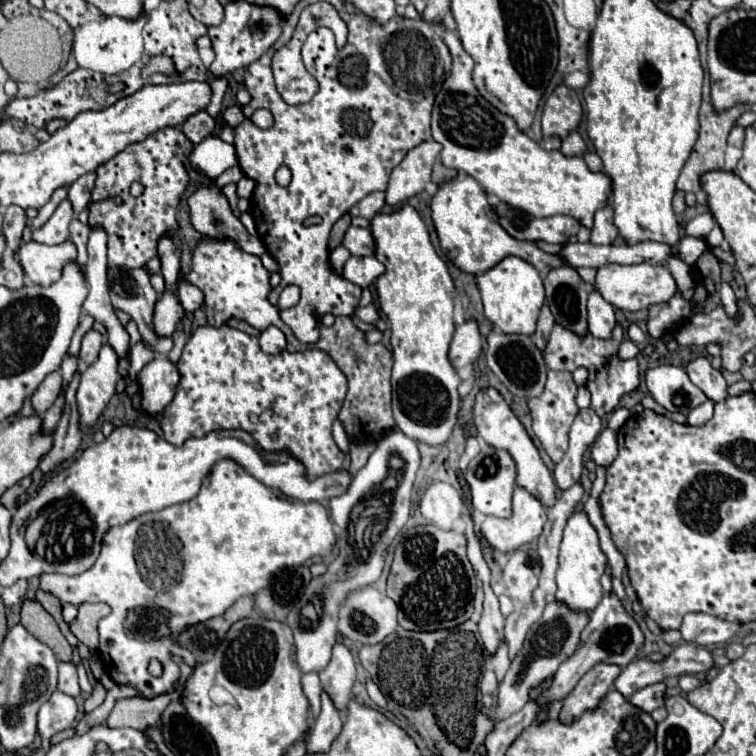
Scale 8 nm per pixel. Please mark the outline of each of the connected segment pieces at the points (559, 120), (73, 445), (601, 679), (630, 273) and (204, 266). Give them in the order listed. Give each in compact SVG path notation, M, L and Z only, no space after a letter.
M559 84L547 98L543 108L543 118L541 118L543 136L545 138L557 136L563 140L569 132L577 130L581 116L583 108L575 90L567 88L565 84Z
M79 370L75 372L73 380L67 386L65 392L65 412L57 424L57 430L53 434L53 446L45 454L45 458L39 462L39 468L43 474L53 472L55 466L71 458L77 448L81 446L81 430L79 430L79 412L77 412L77 402L75 402L75 392L79 386Z
M597 664L595 668L591 668L591 672L587 672L587 676L583 676L583 680L579 680L575 690L563 700L559 720L563 724L571 724L583 712L597 708L597 704L609 692L619 672L621 668L615 668L609 664Z
M605 264L605 266L597 268L593 288L603 296L603 300L607 300L611 306L615 306L619 310L647 310L653 304L667 302L677 292L677 284L675 284L671 272L667 272L667 266L663 266L663 264L659 264L659 266L653 266L653 264L637 264L637 266Z
M203 240L197 244L193 260L191 260L191 272L187 276L191 284L195 284L205 294L205 314L209 326L221 326L229 318L239 318L249 322L257 330L265 330L267 326L277 326L287 336L287 348L291 352L299 352L305 346L293 336L291 328L283 324L279 318L279 308L269 302L269 272L263 268L259 256L251 256L243 252L237 244L231 244L227 240Z

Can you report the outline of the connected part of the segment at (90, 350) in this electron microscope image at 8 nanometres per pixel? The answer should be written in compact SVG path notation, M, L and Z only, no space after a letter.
M89 330L85 336L83 336L83 344L81 344L81 352L79 352L79 358L85 362L85 364L93 364L99 356L99 350L103 346L103 336L97 332L97 330Z

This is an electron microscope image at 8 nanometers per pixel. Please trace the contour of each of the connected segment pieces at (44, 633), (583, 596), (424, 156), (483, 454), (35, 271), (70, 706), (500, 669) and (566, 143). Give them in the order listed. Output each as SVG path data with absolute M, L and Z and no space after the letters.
M25 600L23 608L21 608L21 624L43 644L47 644L59 660L63 662L71 662L71 654L73 648L69 646L69 642L65 640L65 636L61 634L57 622L53 620L53 616L35 600Z
M575 512L563 532L561 552L559 552L559 568L557 568L557 594L555 600L565 604L573 612L591 612L599 600L603 598L603 590L599 584L601 574L605 572L607 558L599 548L599 538L595 528L589 524L585 512Z
M427 140L415 146L391 172L391 180L385 190L385 202L397 206L407 202L411 196L423 192L425 184L431 178L431 168L439 152L441 146L435 144L435 140Z
M483 446L481 452L471 460L471 464L465 472L465 480L471 490L473 508L483 514L497 516L497 518L509 518L511 516L511 496L517 486L515 478L517 478L517 470L515 470L515 462L513 462L511 454L507 450Z
M31 240L27 244L21 244L17 256L25 276L33 284L49 286L59 280L63 266L67 262L73 262L77 252L75 252L75 244L71 242L63 242L59 246L45 246Z
M56 688L53 696L39 710L39 734L43 738L43 746L49 746L49 738L53 734L71 728L75 716L77 716L75 700Z
M505 644L499 648L499 652L495 656L491 656L491 666L493 666L493 672L495 672L497 680L501 682L507 668L509 668L509 656L507 656L507 646Z
M573 132L571 136L567 136L567 138L563 140L563 144L561 144L561 152L563 152L565 156L581 156L585 150L587 150L587 146L585 146L585 142L581 140L581 136L577 136L577 132Z

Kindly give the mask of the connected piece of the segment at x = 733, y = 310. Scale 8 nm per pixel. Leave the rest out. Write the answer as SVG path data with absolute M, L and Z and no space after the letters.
M727 282L721 284L721 288L719 288L719 296L721 296L721 302L723 302L727 314L729 314L729 316L735 316L735 314L737 314L737 304L735 304L737 298L735 298L733 288L731 288Z

